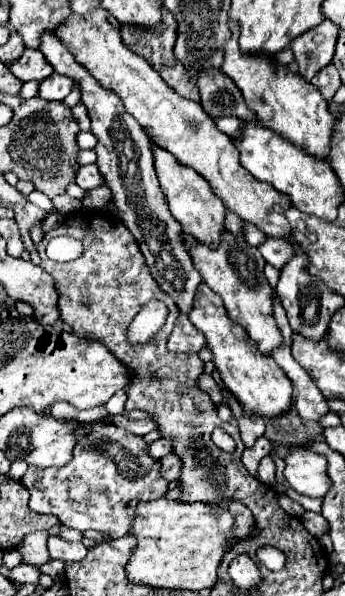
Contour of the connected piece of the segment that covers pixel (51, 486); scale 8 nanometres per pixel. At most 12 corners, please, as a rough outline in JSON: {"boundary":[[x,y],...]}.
{"boundary":[[94,423],[62,467],[28,467],[30,509],[128,533],[168,491],[142,437]]}

